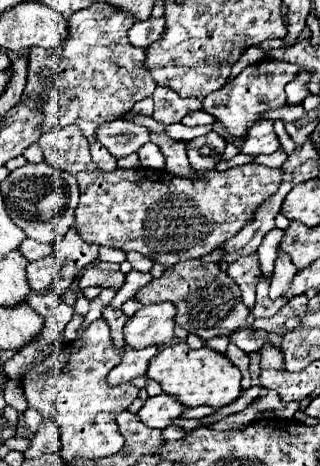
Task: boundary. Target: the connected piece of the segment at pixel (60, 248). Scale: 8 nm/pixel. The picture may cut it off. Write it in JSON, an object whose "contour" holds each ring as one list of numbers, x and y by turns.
{"contour":[[71,228,57,244,55,244,55,258,59,258,59,274,57,280,53,282,51,290,59,296,71,286,75,276,97,258,99,246,97,244,87,244,85,240,79,238,79,234]]}

